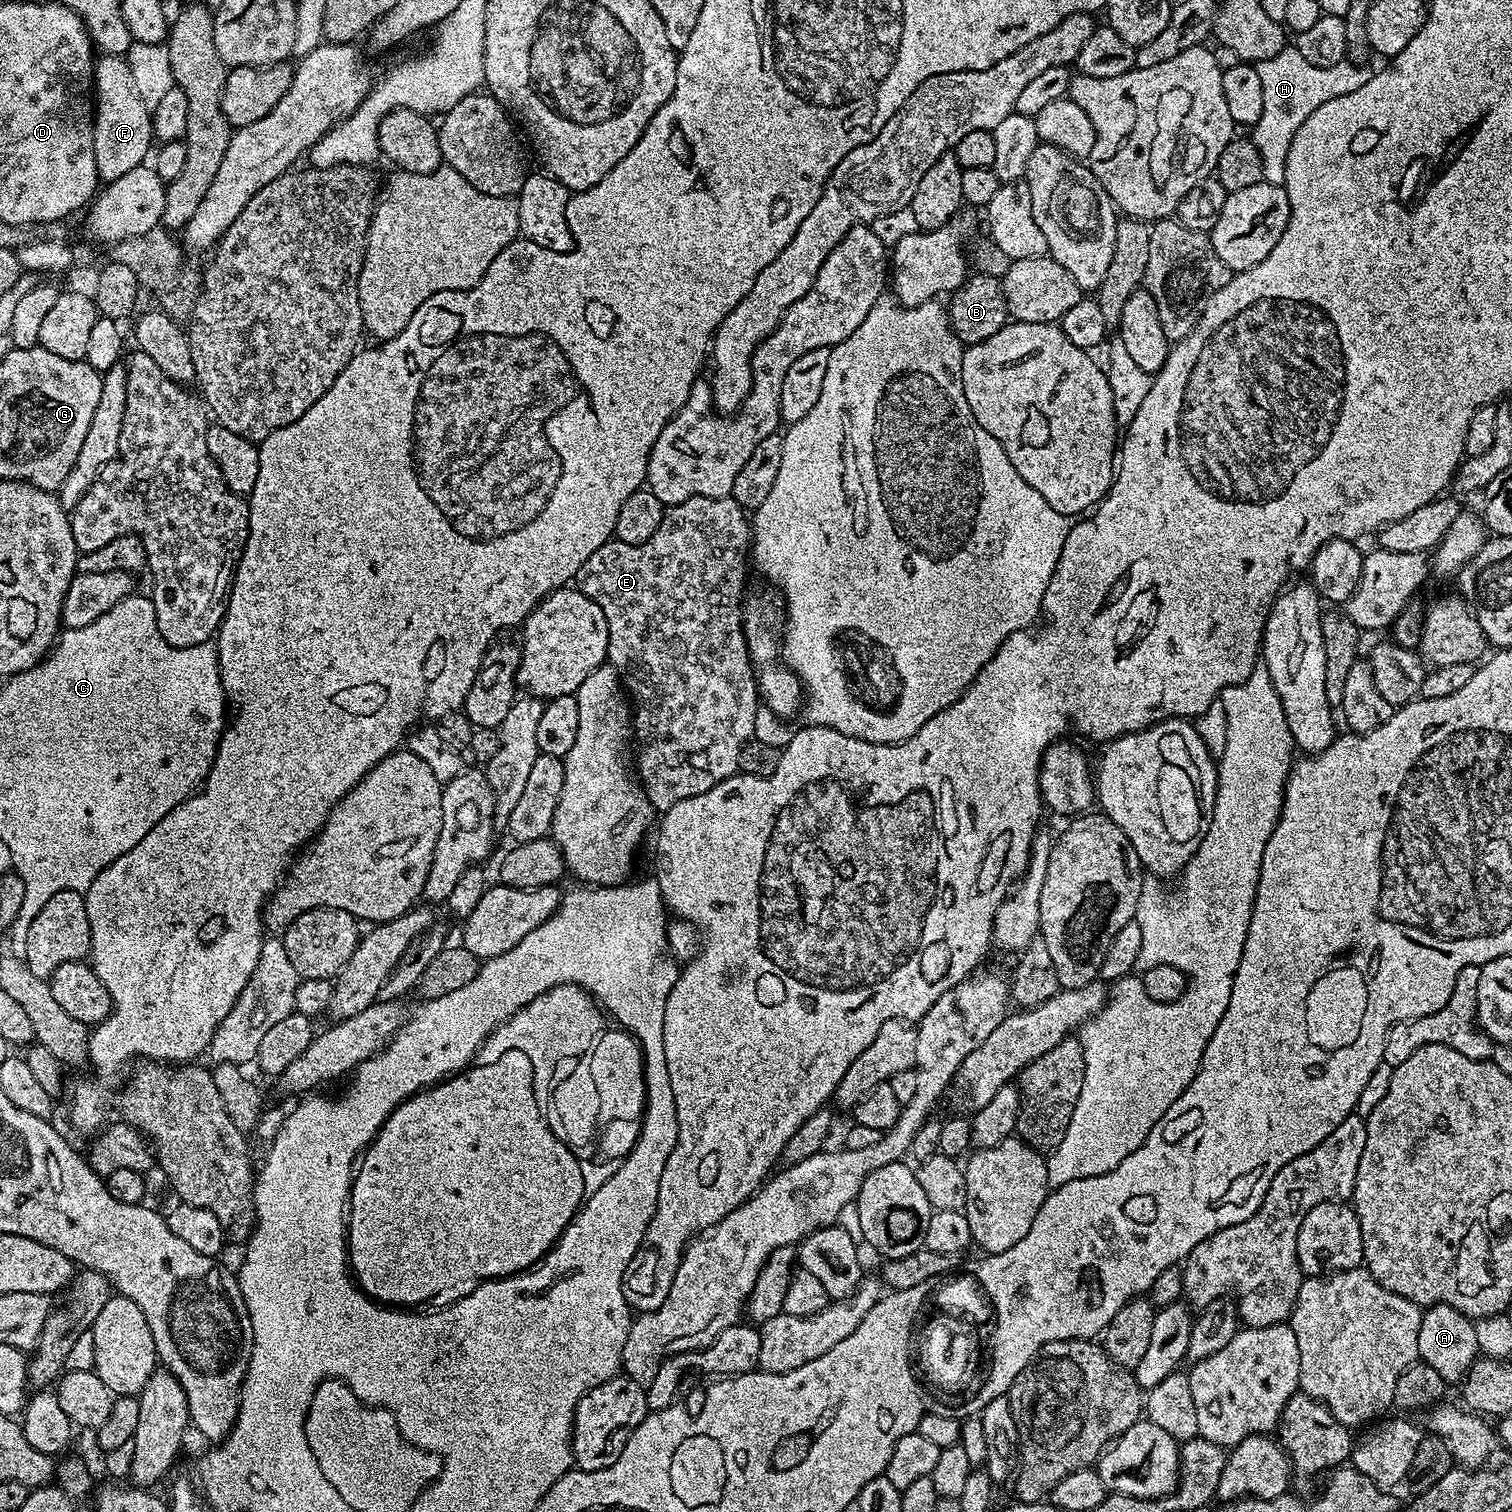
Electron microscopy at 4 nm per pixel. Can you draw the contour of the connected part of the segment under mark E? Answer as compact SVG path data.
M731 495L718 498L705 496L686 498L686 502L673 504L665 511L658 530L654 530L654 534L646 542L627 544L615 538L607 540L605 544L598 546L598 550L594 550L589 557L581 561L574 572L575 587L579 588L582 594L586 594L586 598L598 602L602 614L606 614L608 627L606 660L617 673L623 674L623 687L634 705L634 744L637 744L634 772L644 797L656 810L667 810L686 798L706 794L706 790L718 786L718 782L722 782L726 777L737 775L742 746L753 739L756 730L758 689L754 677L754 665L748 656L742 619L742 601L746 595L744 571L750 568L750 520L744 516L747 516L745 508L737 500L732 499Z

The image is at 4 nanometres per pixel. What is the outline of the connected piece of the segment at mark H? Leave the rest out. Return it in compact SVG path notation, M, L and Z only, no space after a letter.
M1285 46L1272 58L1259 61L1255 67L1262 81L1264 119L1251 125L1250 138L1254 146L1258 146L1258 154L1262 158L1263 183L1280 186L1286 172L1286 154L1298 126L1302 126L1302 122L1306 122L1306 118L1310 118L1310 114L1322 106L1322 102L1330 102L1330 98L1338 98L1366 86L1370 72L1347 58L1334 66L1314 66L1306 62L1306 58L1302 58L1294 46Z

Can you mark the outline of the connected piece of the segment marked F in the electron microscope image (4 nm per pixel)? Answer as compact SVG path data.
M101 55L92 69L92 86L94 162L101 181L117 180L122 178L122 174L141 167L147 161L144 160L147 156L149 159L154 148L153 113L146 106L146 102L142 102L138 86L134 86L134 74L130 74L130 66L123 55Z

